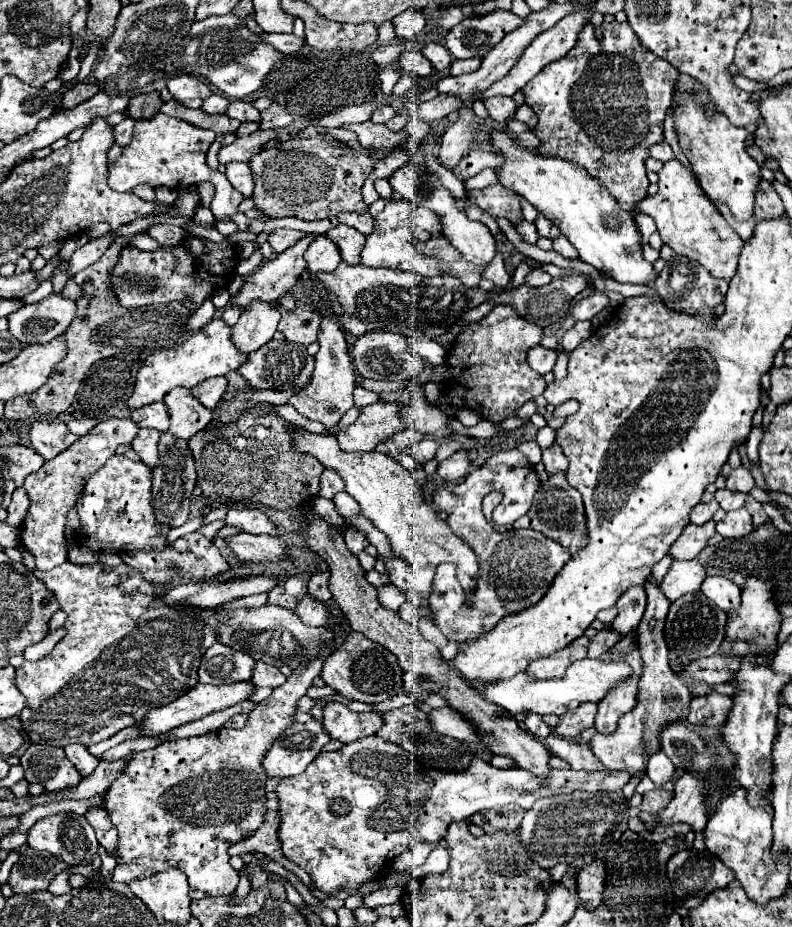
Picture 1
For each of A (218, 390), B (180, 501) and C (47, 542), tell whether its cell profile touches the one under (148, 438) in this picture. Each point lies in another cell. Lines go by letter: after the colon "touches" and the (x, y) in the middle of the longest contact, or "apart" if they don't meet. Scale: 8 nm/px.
A: apart
B: touches (157, 452)
C: touches (135, 435)

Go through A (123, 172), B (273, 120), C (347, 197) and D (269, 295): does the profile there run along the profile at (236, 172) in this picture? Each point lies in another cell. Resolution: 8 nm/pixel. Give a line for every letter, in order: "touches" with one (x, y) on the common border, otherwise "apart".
A: touches (232, 186)
B: apart
C: touches (252, 178)
D: apart

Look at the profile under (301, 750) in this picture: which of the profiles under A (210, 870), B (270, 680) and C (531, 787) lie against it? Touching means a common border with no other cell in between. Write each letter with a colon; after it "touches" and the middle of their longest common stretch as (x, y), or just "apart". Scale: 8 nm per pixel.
A: touches (270, 747)
B: apart
C: touches (304, 770)

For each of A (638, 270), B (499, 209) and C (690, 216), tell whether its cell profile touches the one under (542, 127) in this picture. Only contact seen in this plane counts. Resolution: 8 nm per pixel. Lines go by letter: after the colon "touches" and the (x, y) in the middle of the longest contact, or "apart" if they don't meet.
A: touches (590, 175)
B: apart
C: touches (639, 201)

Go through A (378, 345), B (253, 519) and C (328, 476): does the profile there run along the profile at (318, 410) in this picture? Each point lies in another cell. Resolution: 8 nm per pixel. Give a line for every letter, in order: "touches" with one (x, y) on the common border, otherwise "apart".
A: touches (352, 364)
B: apart
C: apart

